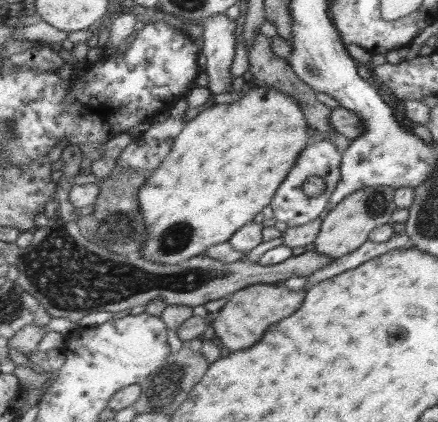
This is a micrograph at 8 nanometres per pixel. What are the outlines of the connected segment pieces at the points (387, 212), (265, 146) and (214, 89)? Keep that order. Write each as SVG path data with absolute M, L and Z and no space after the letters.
M378 186L363 188L359 192L346 196L346 199L343 199L328 212L324 220L321 220L321 230L314 240L315 252L330 259L338 259L360 248L368 241L370 231L391 223L392 214L397 209L393 202L394 190L391 187Z
M247 85L244 89L244 94L234 102L226 104L212 104L207 109L204 109L194 119L188 121L183 126L180 134L176 137L170 154L162 160L162 164L156 168L156 171L148 175L148 180L143 188L139 189L138 201L139 208L143 215L143 222L146 224L149 236L147 242L141 249L141 256L145 260L152 260L154 263L172 265L189 260L194 256L204 254L208 248L228 241L238 229L242 228L244 224L254 221L258 213L262 213L266 206L271 204L272 198L276 195L276 190L280 184L289 176L289 173L294 168L296 156L308 146L310 136L308 135L308 123L304 119L302 107L294 97L282 93L270 87L258 87Z
M226 13L212 15L203 22L202 54L206 56L205 72L210 92L219 95L230 92L232 75L230 66L236 54L236 20Z

